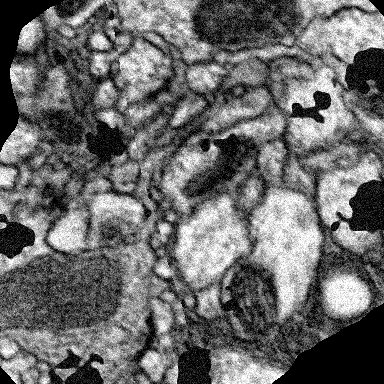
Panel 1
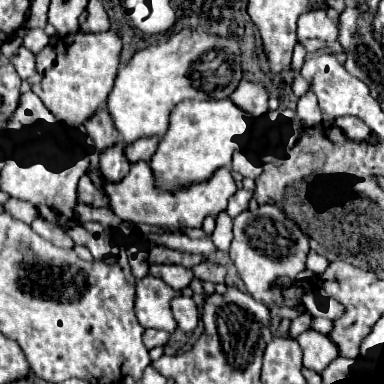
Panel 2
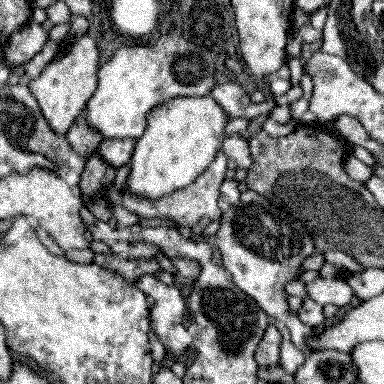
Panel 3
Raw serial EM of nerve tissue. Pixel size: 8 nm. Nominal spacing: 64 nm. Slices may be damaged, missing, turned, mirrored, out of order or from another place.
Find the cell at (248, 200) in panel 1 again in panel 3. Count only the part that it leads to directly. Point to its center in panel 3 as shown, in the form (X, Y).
(116, 154)

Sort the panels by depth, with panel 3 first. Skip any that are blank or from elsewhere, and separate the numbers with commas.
3, 2, 1

